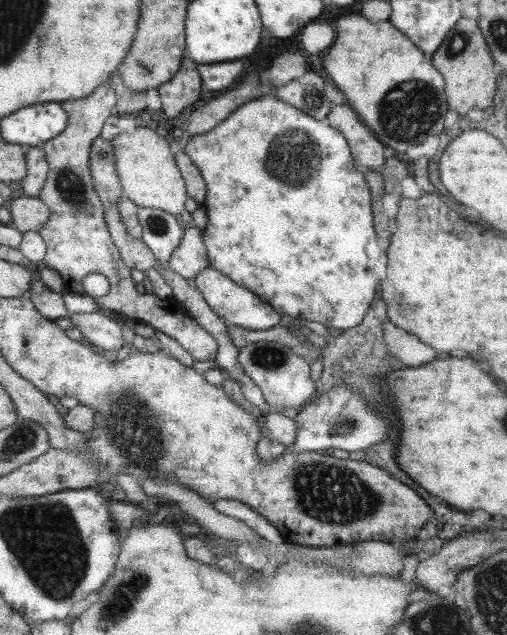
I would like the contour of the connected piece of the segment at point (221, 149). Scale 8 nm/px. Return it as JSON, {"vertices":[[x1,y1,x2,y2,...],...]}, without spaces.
{"vertices":[[276,95,261,97,237,107,223,122,200,135,189,136,184,146,184,153,191,159,205,182,204,201,200,206,205,209,207,224,202,229,202,242,206,249,209,267,223,273,229,280,243,288,250,289,263,302,268,302,273,310,292,318,311,322,319,322,330,329,333,334,356,327,363,322,367,312,374,308,373,300,377,300,377,284,381,278,377,276,375,262,385,256,385,244,377,240,376,224,372,223,371,190,365,180,365,168,352,159,352,148,348,147,347,138,338,130,326,123,310,117,307,113,292,105,285,104]]}

